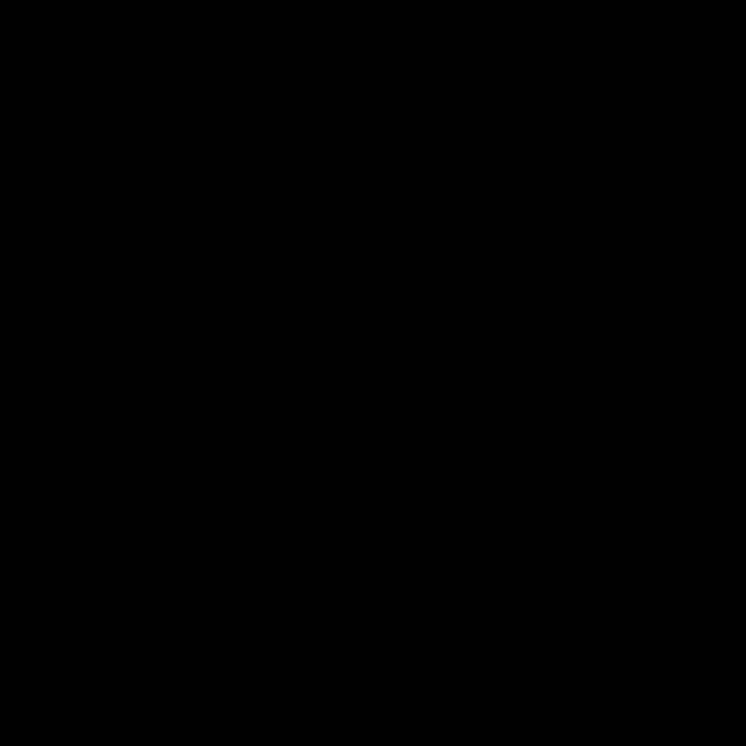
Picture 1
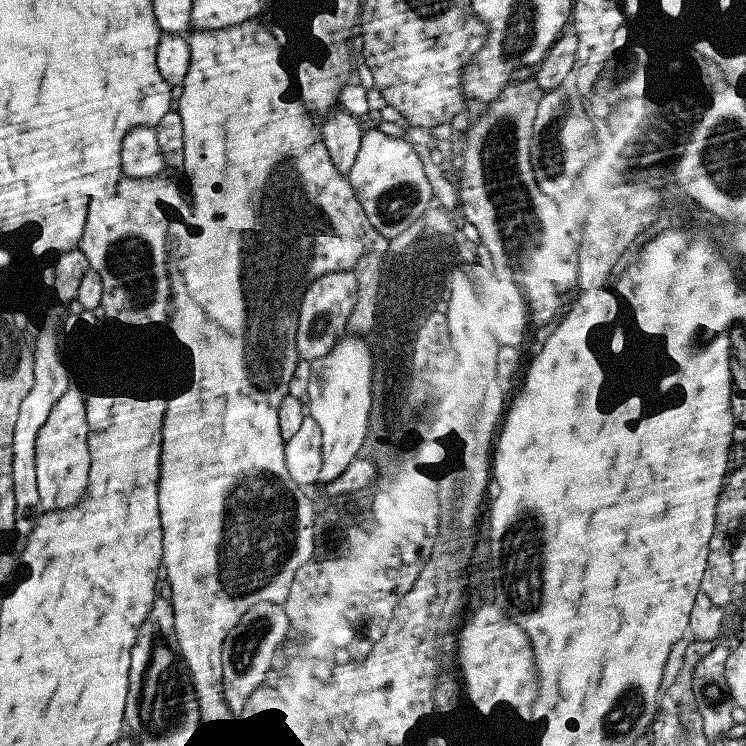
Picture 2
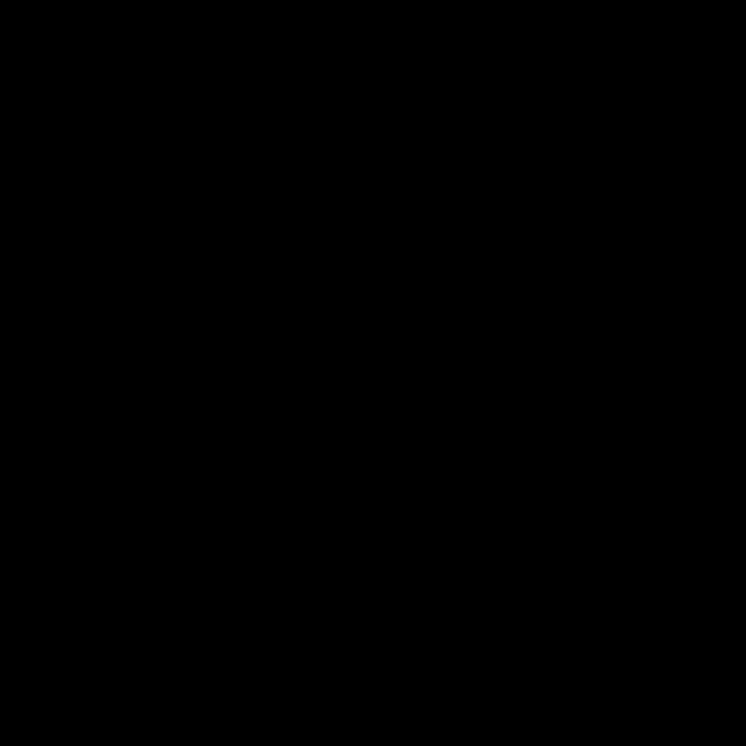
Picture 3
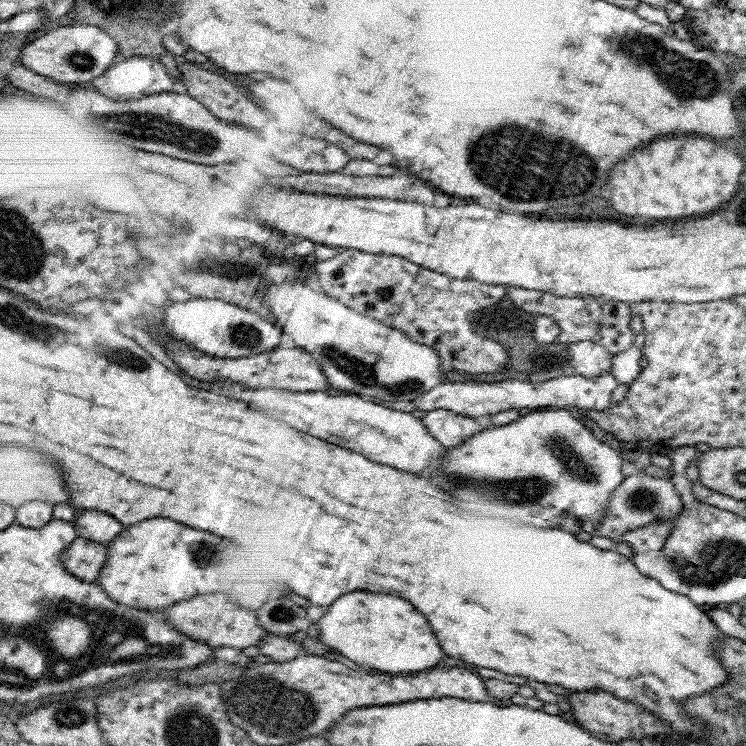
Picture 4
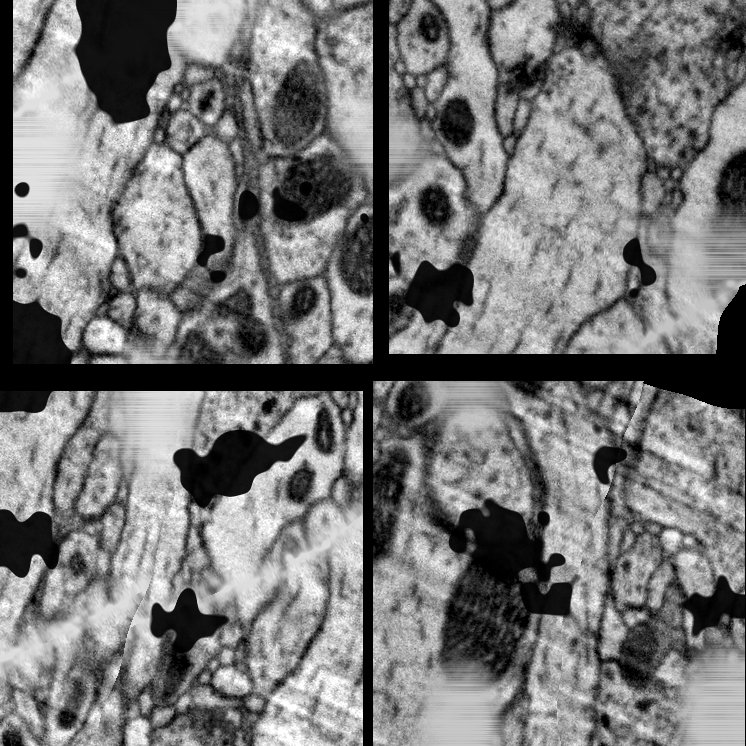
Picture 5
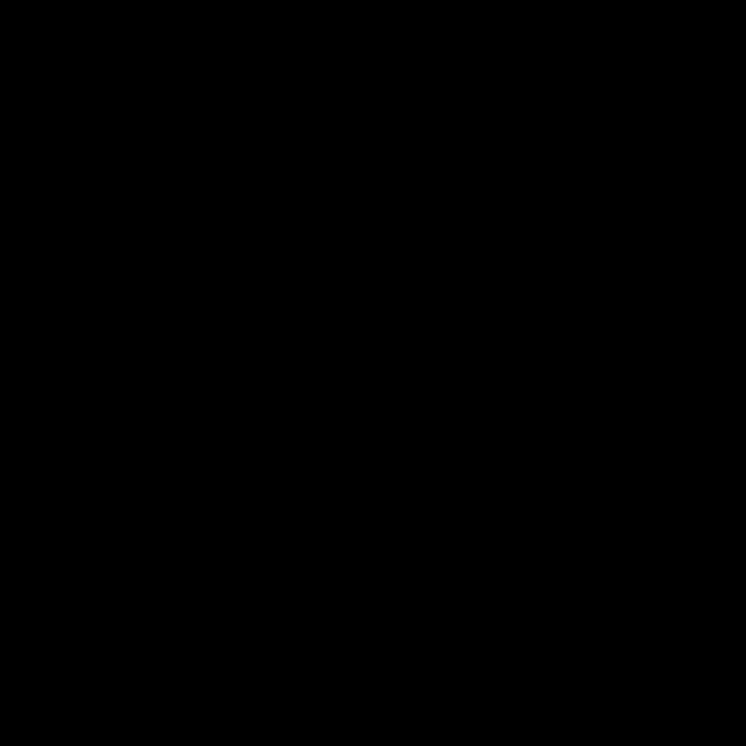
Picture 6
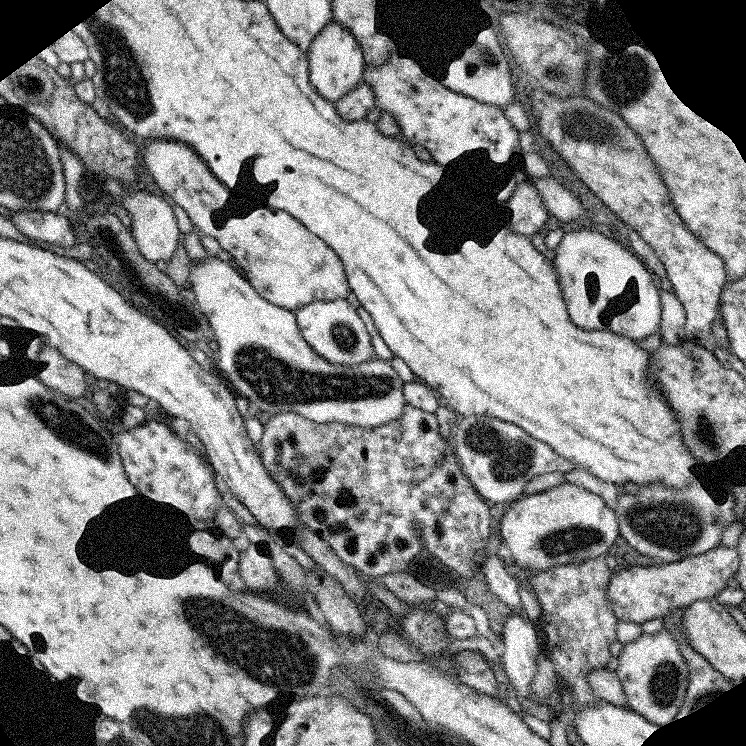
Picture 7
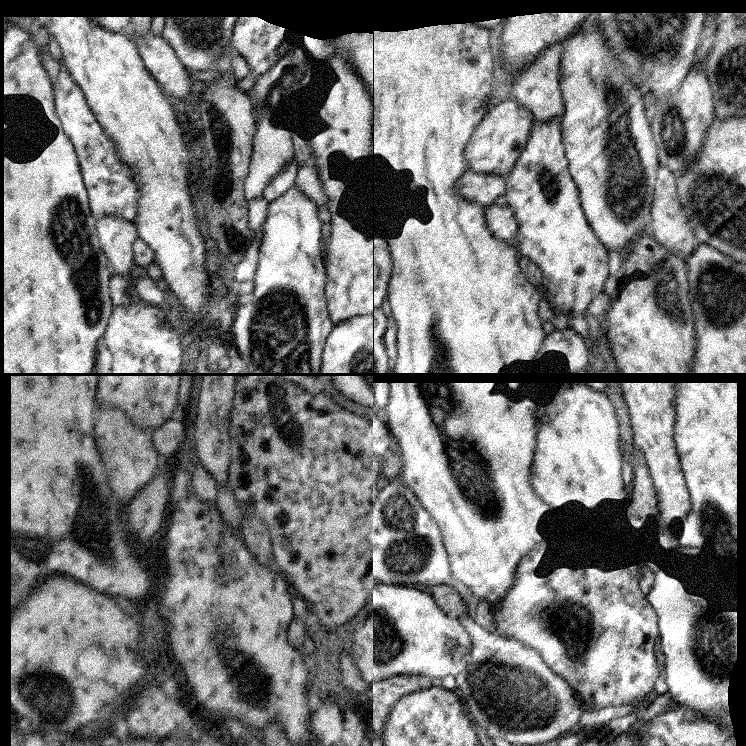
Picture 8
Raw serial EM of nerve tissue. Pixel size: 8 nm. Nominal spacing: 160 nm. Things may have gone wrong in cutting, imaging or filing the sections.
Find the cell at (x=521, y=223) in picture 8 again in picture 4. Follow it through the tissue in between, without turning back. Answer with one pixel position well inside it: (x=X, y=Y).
(x=153, y=563)

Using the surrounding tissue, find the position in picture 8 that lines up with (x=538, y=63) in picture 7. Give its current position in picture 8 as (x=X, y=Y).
(x=679, y=251)

